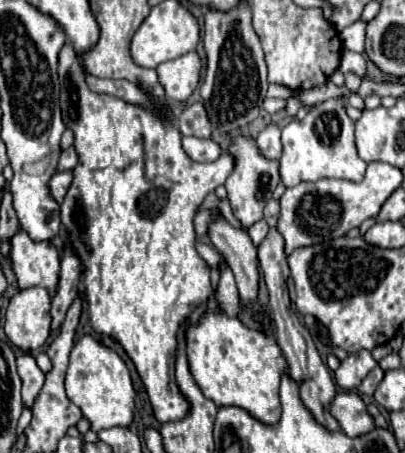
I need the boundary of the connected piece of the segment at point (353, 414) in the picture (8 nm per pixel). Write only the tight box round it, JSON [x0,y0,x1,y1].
[329,393,375,437]

